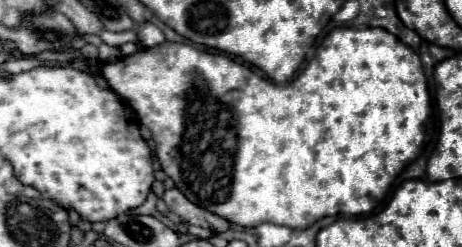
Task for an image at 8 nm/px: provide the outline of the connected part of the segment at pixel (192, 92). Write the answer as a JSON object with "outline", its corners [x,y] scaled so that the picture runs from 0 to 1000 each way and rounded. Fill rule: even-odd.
{"outline":[[[810,109],[719,117],[706,142],[706,158],[688,182],[684,223],[667,255],[667,271],[641,320],[623,336],[589,336],[571,320],[567,304],[558,304],[554,287],[545,287],[537,263],[519,263],[489,223],[446,215],[446,206],[429,206],[416,182],[368,174],[368,166],[355,166],[351,182],[338,182],[325,198],[307,198],[247,255],[225,255],[216,271],[216,296],[225,304],[234,344],[286,425],[303,498],[325,522],[329,563],[338,579],[338,628],[351,668],[351,692],[381,741],[381,765],[390,765],[429,838],[455,862],[468,862],[519,919],[558,919],[563,903],[597,903],[597,911],[619,911],[628,927],[662,927],[688,887],[710,879],[710,870],[801,862],[801,838],[792,838],[792,822],[775,822],[775,798],[801,798],[801,806],[827,814],[827,798],[840,789],[866,692],[913,619],[918,571],[922,571],[922,490],[931,474],[931,385],[926,385],[913,247],[883,182],[874,182],[861,150],[853,150],[835,117],[810,117]]]}

